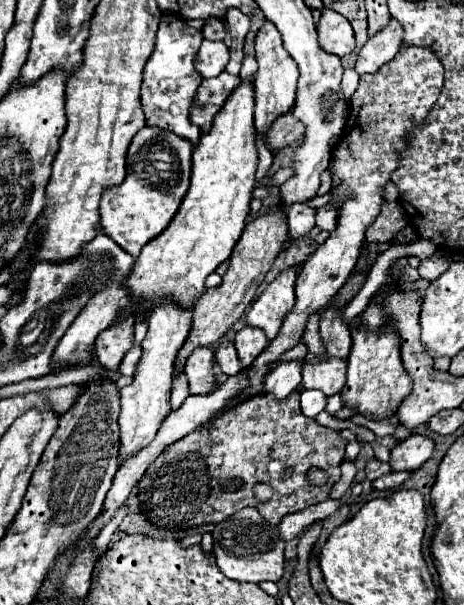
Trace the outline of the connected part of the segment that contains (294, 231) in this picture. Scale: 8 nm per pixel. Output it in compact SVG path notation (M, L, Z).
M293 204L287 222L289 222L289 242L295 242L297 236L305 236L315 226L315 208L309 204Z

